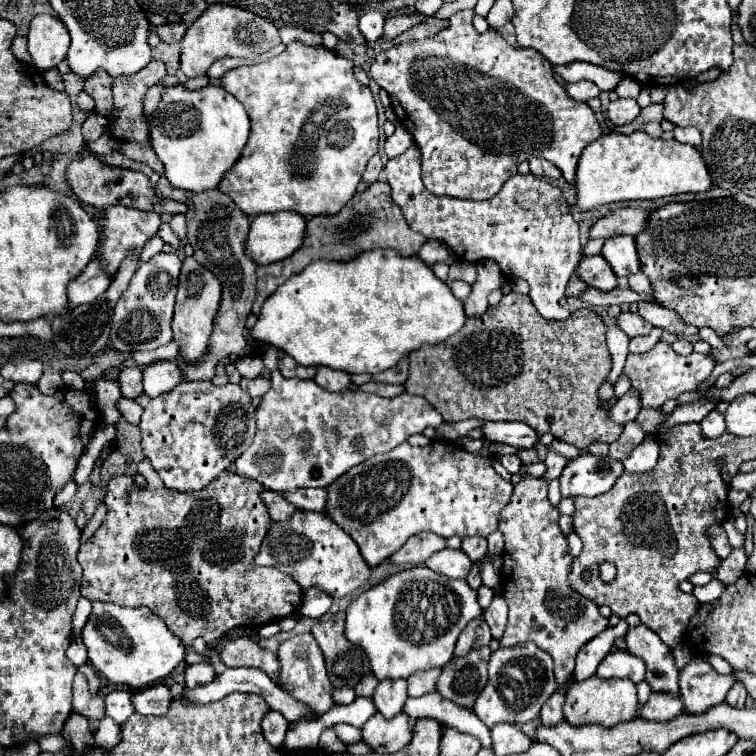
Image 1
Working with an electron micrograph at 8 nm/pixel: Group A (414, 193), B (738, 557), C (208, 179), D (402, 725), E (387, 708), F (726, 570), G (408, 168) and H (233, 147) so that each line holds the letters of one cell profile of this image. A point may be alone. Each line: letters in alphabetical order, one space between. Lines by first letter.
A G
B F
C H
D
E

